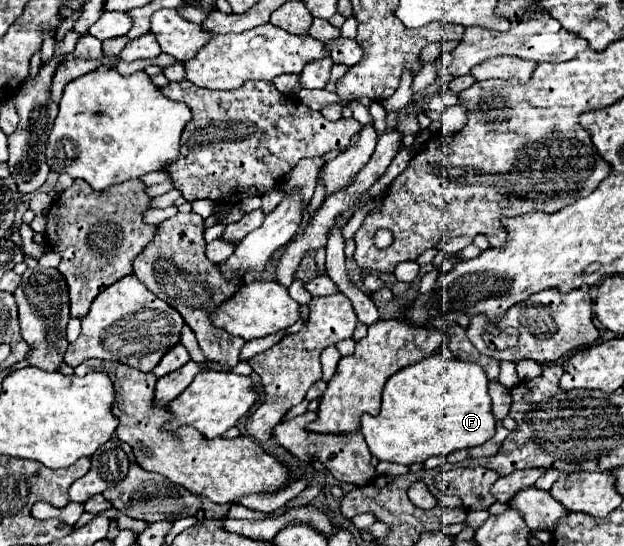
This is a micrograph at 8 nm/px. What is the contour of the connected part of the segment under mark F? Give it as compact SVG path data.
M428 356L408 368L396 372L384 386L382 408L378 416L362 416L364 440L378 460L388 460L396 464L426 462L430 456L448 456L462 448L472 448L488 442L496 432L496 418L492 414L488 378L480 364L464 362L458 358L444 360L440 356Z

